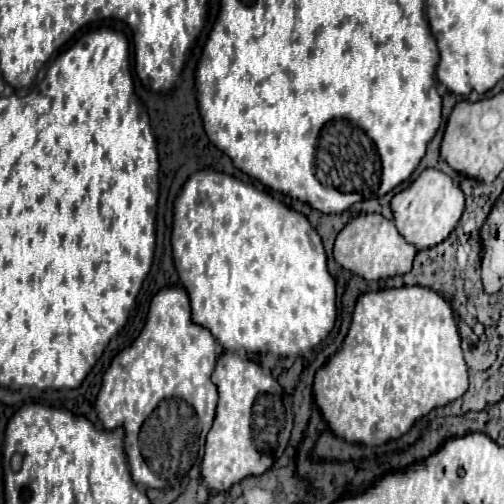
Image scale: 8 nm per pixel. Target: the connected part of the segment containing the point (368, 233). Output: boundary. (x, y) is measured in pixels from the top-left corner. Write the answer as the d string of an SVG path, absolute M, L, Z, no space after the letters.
M378 213L354 217L338 233L336 243L334 243L336 263L366 281L378 281L378 279L388 279L388 277L396 277L396 275L406 275L412 269L412 261L414 261L416 253L418 253L416 247L404 241L404 237L398 233L396 225Z

